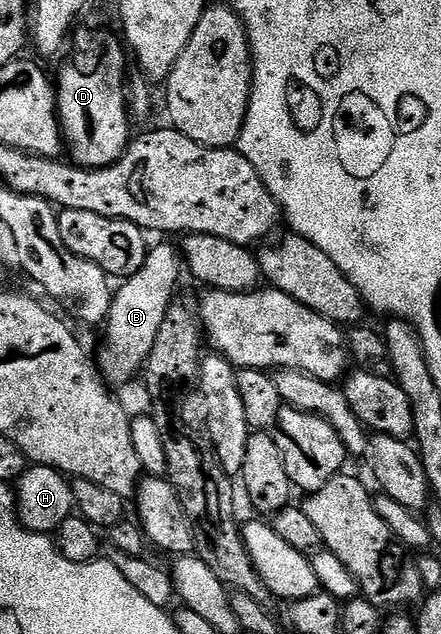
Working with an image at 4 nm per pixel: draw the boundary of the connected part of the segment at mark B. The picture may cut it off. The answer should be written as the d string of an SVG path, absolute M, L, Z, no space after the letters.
M153 245L146 256L146 264L142 264L142 268L138 268L138 272L134 272L134 276L123 279L119 283L120 290L118 286L113 293L108 320L102 326L104 343L100 346L101 354L100 362L98 358L98 366L102 371L105 383L111 384L113 387L124 386L135 374L137 377L143 371L144 364L150 356L150 348L154 348L154 340L162 329L162 320L166 320L166 312L174 305L175 298L172 297L175 296L176 285L180 282L180 270L182 274L182 254L177 247L175 250L172 246Z

